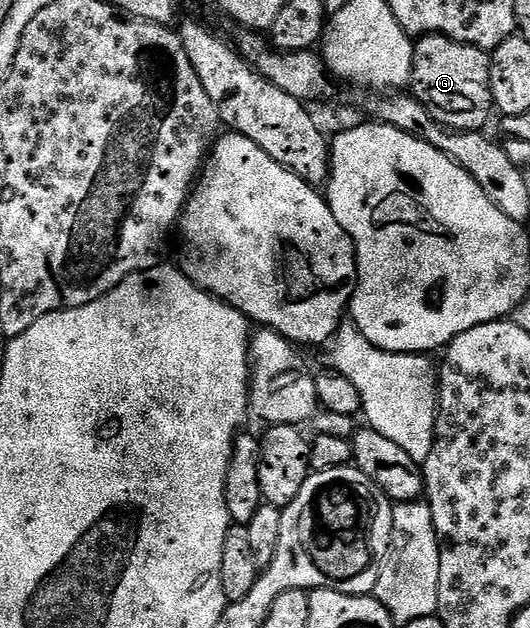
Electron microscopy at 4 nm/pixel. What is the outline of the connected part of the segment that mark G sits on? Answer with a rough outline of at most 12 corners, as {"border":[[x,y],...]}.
{"border":[[447,36],[414,46],[412,95],[445,128],[495,115],[491,53]]}

